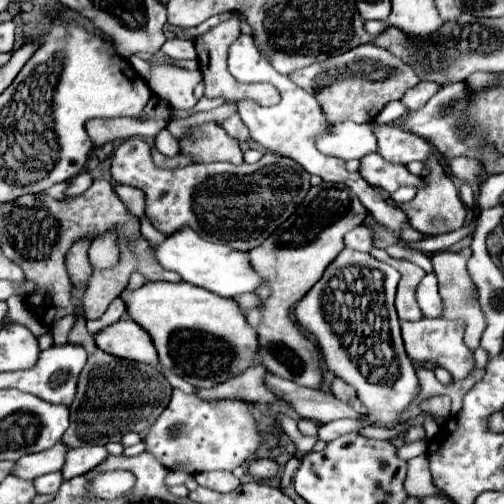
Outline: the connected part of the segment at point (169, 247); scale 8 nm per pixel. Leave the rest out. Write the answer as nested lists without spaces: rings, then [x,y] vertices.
[[[189,228],[171,234],[169,238],[165,238],[163,244],[155,246],[155,258],[165,270],[177,272],[185,282],[227,298],[255,292],[263,284],[263,278],[253,270],[245,252],[233,250],[229,244],[223,242],[209,242]]]

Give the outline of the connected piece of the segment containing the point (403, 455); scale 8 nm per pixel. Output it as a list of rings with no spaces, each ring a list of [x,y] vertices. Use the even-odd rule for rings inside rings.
[[[425,439],[413,442],[411,444],[405,444],[401,448],[397,449],[397,455],[402,460],[408,461],[411,458],[426,453],[426,442]]]

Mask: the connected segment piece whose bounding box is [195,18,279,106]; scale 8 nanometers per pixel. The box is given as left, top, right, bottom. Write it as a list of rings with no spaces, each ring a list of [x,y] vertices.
[[[231,18],[227,22],[221,22],[207,34],[195,38],[195,48],[197,48],[197,62],[199,70],[203,74],[205,82],[205,96],[207,98],[223,98],[225,102],[239,102],[239,100],[255,100],[259,106],[273,106],[279,102],[279,94],[273,86],[269,84],[239,84],[227,70],[227,52],[229,46],[239,38],[241,34],[241,22],[239,18]]]

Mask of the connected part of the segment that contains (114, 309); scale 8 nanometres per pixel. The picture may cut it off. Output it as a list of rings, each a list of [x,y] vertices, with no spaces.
[[[115,298],[115,300],[109,304],[107,312],[105,312],[99,320],[95,320],[95,322],[87,322],[87,328],[89,328],[93,334],[97,334],[99,330],[103,330],[103,328],[107,328],[107,326],[119,322],[119,320],[123,318],[125,312],[127,312],[127,308],[125,308],[123,298]]]

